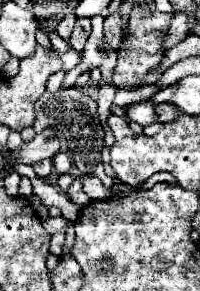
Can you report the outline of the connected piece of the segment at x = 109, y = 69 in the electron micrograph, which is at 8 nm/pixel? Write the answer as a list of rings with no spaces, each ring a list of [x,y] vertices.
[[[93,17],[91,19],[91,35],[89,35],[89,39],[85,43],[85,49],[83,49],[83,59],[73,71],[69,71],[65,75],[65,81],[63,81],[61,89],[73,87],[77,75],[81,75],[83,71],[89,71],[89,65],[99,67],[103,71],[103,79],[109,83],[111,77],[113,77],[115,61],[117,61],[117,53],[103,39],[103,19]]]

